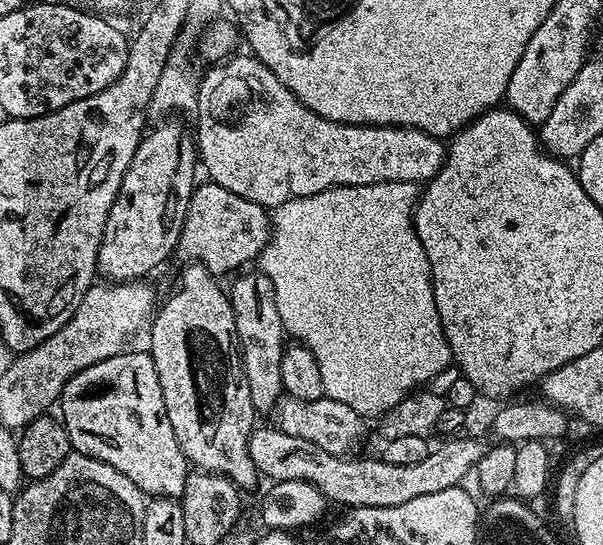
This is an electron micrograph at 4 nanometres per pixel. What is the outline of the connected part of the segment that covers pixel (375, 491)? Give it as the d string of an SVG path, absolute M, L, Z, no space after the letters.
M276 425L270 427L254 426L249 435L249 452L257 469L258 476L269 478L273 483L283 481L307 481L319 489L330 504L342 503L342 508L350 507L394 507L395 505L407 505L407 501L415 501L415 497L427 497L427 493L440 493L443 489L451 489L464 484L465 478L470 478L471 472L477 464L485 458L487 447L484 447L477 439L461 439L462 437L449 437L444 440L442 447L434 446L423 461L415 465L391 465L380 457L374 459L357 459L358 457L346 457L332 455L327 449L319 449L319 445L311 445L311 441L303 441L303 437L295 437L291 433L283 433Z

